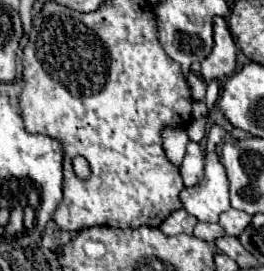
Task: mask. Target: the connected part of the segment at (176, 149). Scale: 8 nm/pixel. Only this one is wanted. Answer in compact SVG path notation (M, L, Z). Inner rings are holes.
M165 129L163 131L163 147L165 147L165 153L171 163L181 165L187 143L189 143L189 137L187 137L185 129Z

